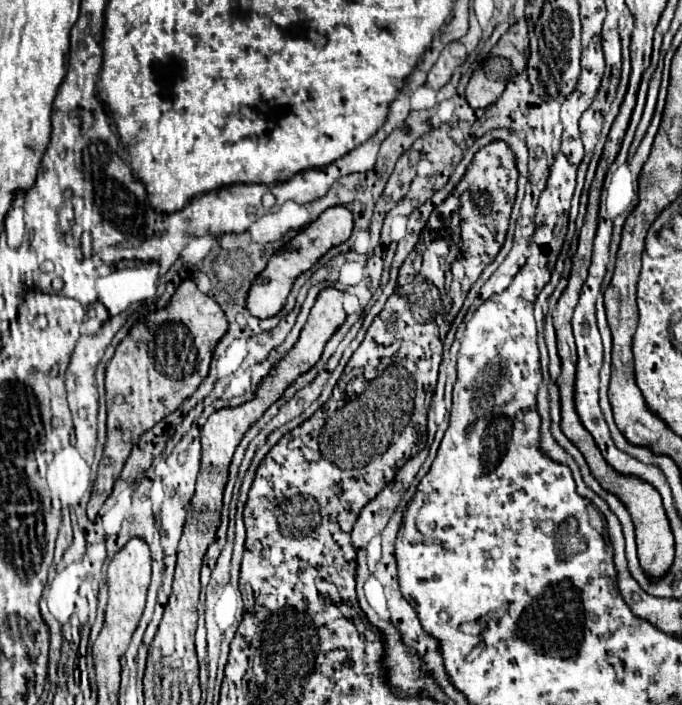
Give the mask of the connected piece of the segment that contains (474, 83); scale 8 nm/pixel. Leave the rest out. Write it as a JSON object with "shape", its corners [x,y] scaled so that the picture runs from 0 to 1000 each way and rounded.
{"shape":[[[698,98],[683,121],[683,143],[689,146],[689,152],[695,155],[713,155],[716,149],[721,149],[739,129],[742,115],[739,112],[716,112],[710,98]]]}

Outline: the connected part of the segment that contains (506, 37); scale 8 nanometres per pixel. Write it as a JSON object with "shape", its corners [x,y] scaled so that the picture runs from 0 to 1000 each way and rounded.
{"shape":[[[760,30],[748,35],[748,41],[733,52],[733,58],[721,67],[718,78],[742,81],[751,89],[751,101],[762,104],[771,98],[774,89],[774,47],[760,47]]]}

